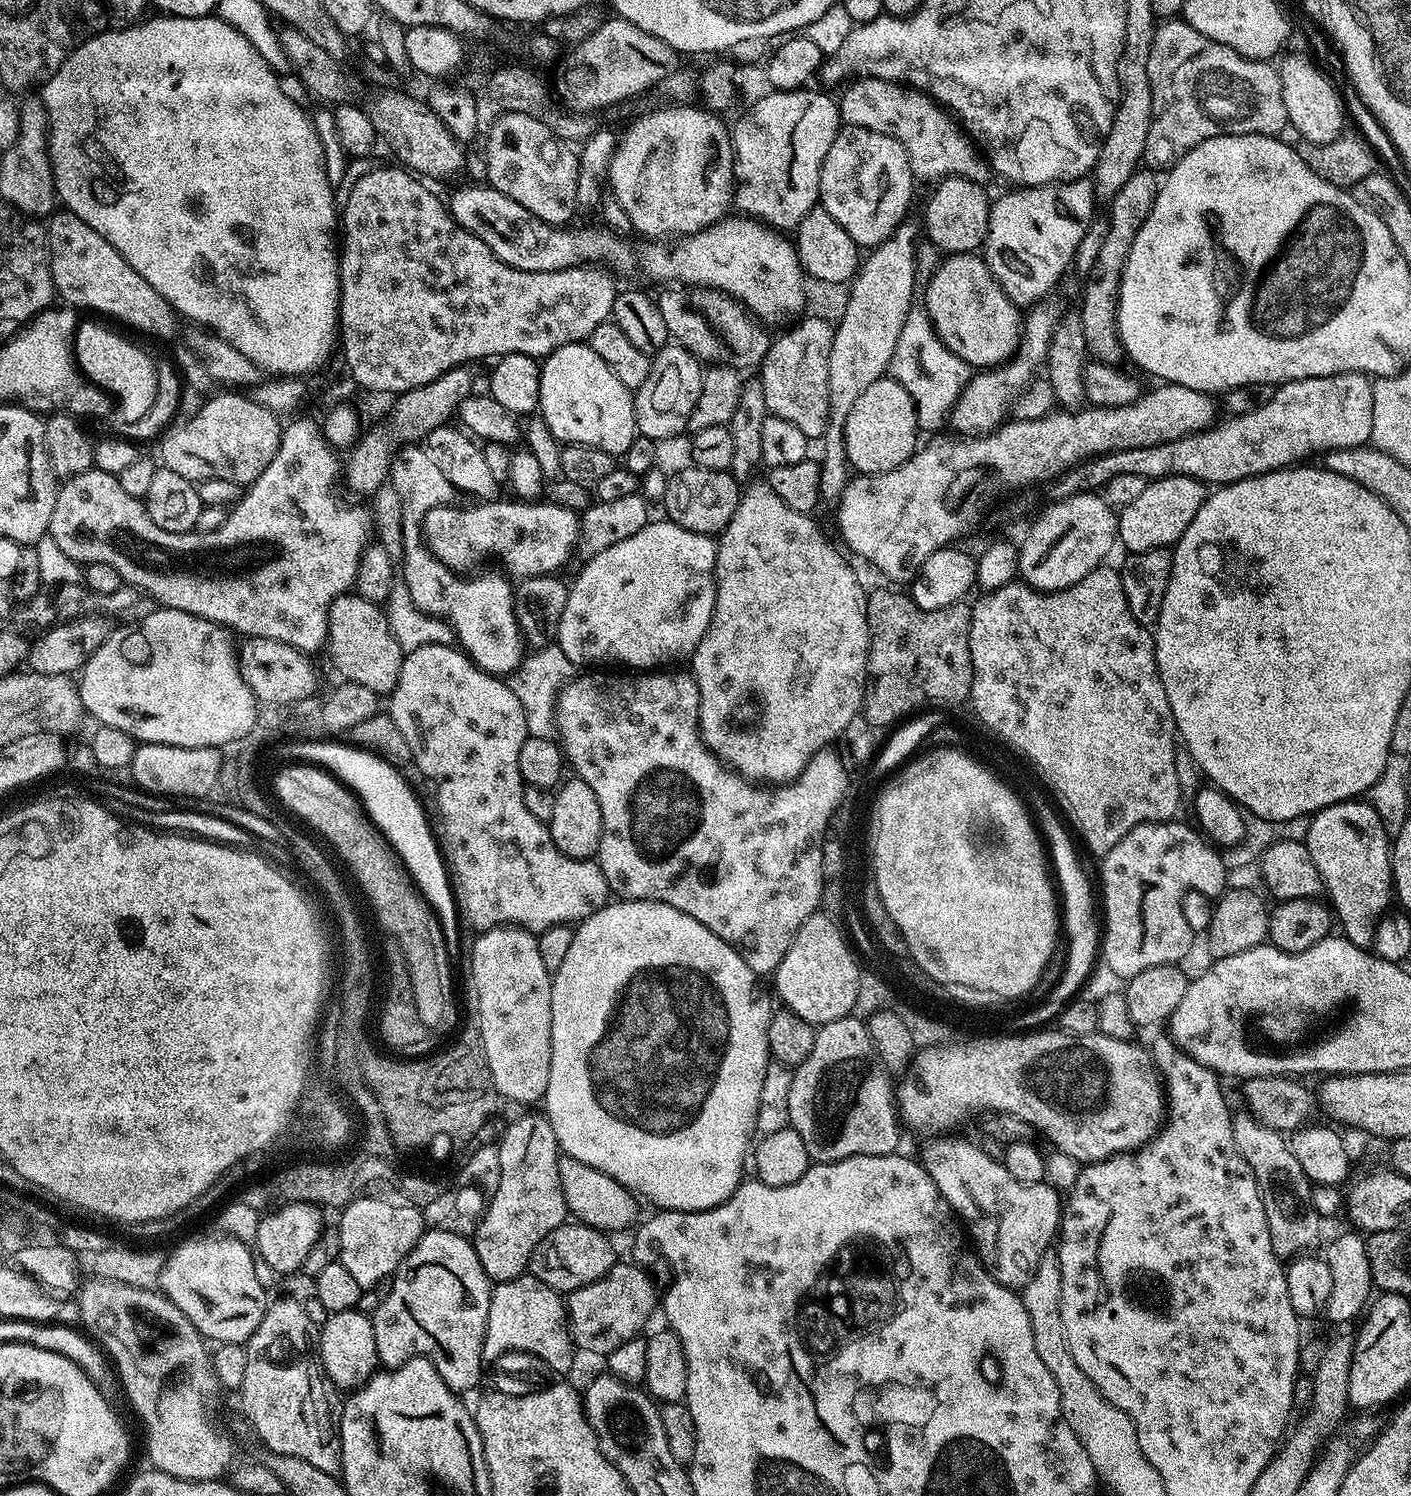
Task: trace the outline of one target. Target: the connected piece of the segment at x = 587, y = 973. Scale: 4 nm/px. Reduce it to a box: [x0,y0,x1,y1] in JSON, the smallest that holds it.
[543,899,774,1212]

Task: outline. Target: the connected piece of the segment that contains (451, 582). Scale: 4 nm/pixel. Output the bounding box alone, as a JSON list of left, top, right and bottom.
[390,442,526,678]

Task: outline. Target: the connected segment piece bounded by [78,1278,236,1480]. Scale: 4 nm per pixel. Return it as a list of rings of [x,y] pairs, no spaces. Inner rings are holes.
[[[91,1279],[85,1284],[83,1281],[78,1288],[80,1320],[85,1324],[83,1327],[94,1337],[95,1343],[106,1353],[107,1359],[114,1365],[119,1387],[121,1389],[124,1387],[124,1392],[128,1395],[133,1410],[140,1415],[140,1420],[144,1423],[145,1430],[148,1431],[148,1456],[152,1459],[151,1467],[157,1472],[165,1472],[174,1478],[182,1478],[183,1480],[220,1480],[223,1477],[223,1472],[226,1471],[225,1473],[227,1473],[233,1467],[231,1464],[232,1459],[236,1456],[236,1448],[232,1445],[231,1438],[220,1429],[220,1424],[216,1421],[216,1407],[220,1404],[216,1395],[221,1394],[222,1387],[212,1369],[212,1352],[210,1348],[207,1348],[209,1345],[206,1343],[205,1337],[201,1336],[199,1330],[192,1325],[190,1318],[186,1318],[186,1314],[182,1314],[182,1310],[178,1310],[178,1306],[174,1306],[174,1302],[170,1302],[167,1296],[159,1291],[152,1288],[135,1288],[120,1280]]]

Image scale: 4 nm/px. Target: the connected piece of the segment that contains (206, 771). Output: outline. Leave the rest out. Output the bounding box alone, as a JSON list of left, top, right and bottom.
[130,743,221,799]

